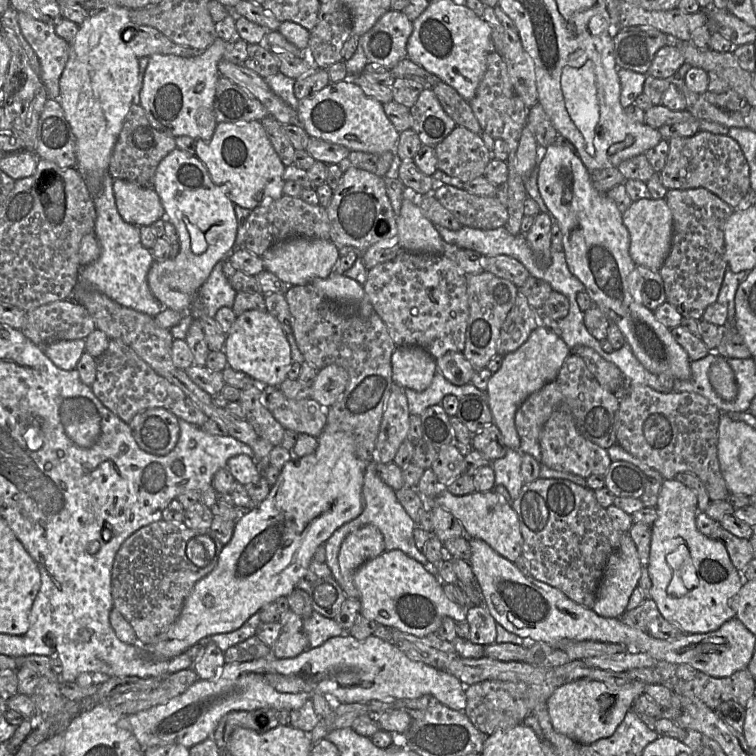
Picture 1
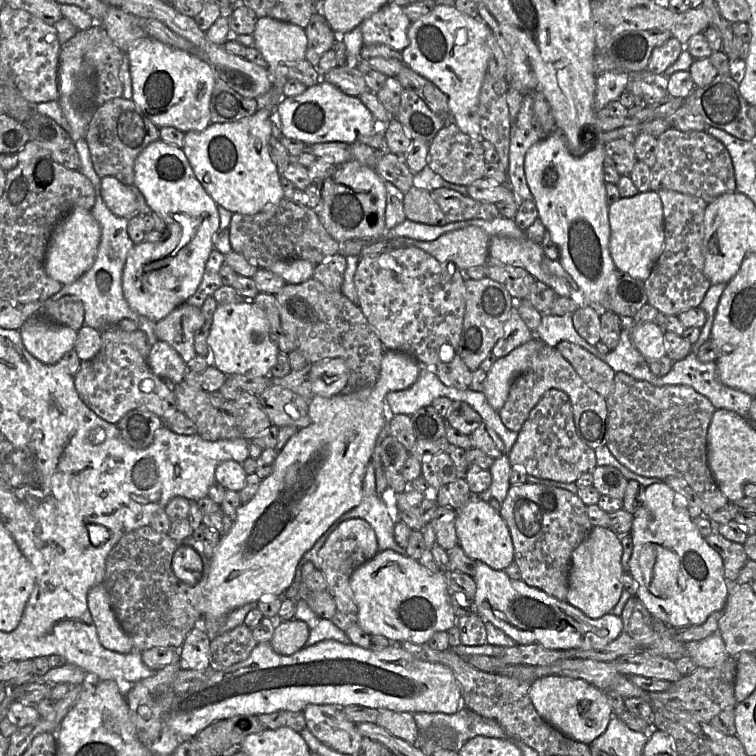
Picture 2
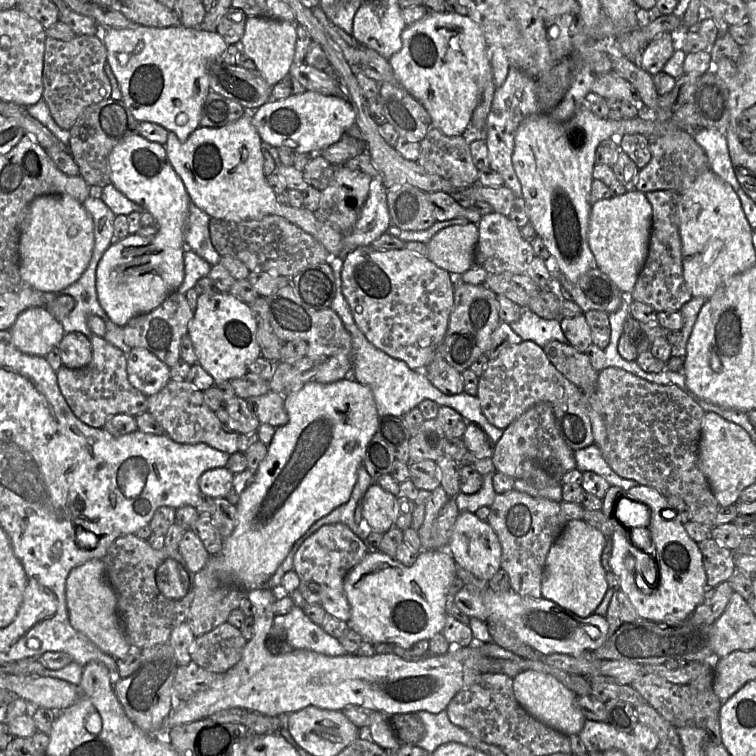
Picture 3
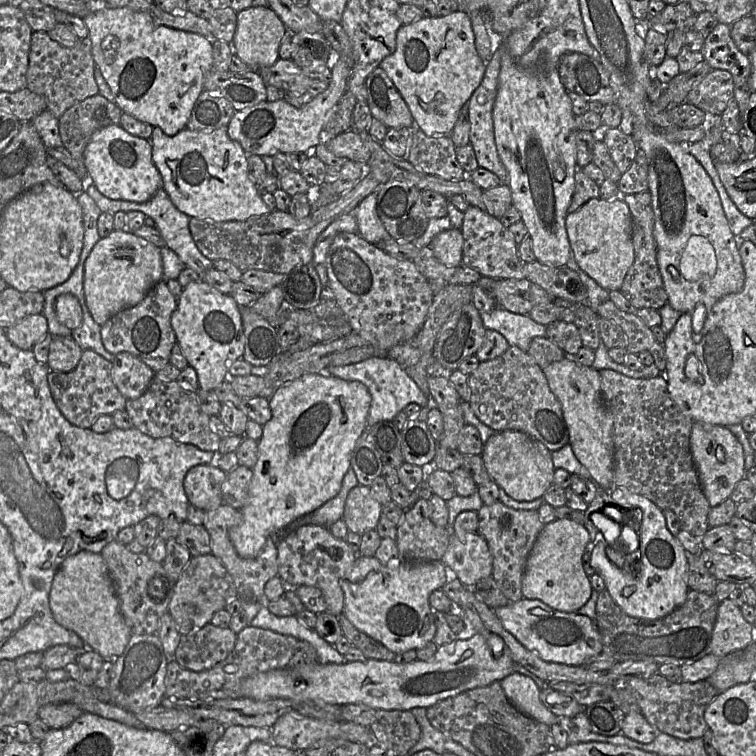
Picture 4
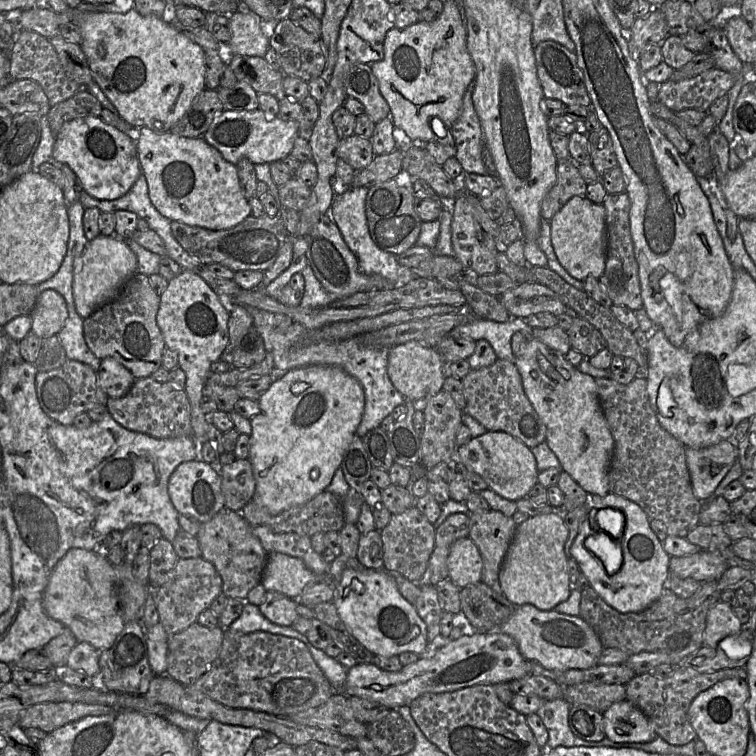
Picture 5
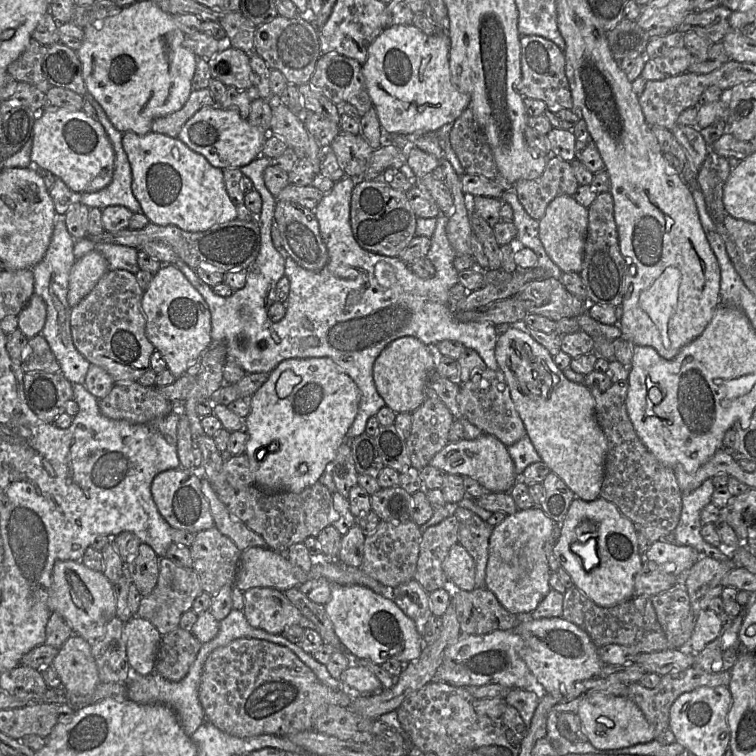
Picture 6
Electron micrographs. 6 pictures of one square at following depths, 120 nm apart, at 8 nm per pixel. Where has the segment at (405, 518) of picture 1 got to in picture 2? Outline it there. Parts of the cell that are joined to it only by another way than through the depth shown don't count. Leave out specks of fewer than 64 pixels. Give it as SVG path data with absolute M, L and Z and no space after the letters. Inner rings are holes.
M372 462L368 463L363 480L363 497L361 503L339 517L327 532L333 532L342 522L350 519L363 519L373 528L379 551L391 550L406 555L394 538L394 527L399 521L399 509L396 504L388 507L376 486L376 471Z

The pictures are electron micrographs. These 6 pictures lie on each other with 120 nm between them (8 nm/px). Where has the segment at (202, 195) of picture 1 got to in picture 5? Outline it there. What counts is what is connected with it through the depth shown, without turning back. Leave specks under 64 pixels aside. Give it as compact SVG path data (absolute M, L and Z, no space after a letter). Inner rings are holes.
M96 117L67 122L55 137L52 157L67 165L78 177L82 190L98 200L124 196L142 174L136 141ZM99 235L88 242L75 266L73 277L73 298L77 313L89 317L104 304L114 300L127 280L137 273L137 258L124 239L115 235Z

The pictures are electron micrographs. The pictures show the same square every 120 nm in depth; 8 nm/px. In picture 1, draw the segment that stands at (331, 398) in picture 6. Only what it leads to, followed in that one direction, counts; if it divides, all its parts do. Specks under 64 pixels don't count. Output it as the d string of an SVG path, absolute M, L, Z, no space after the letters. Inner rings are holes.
M397 346L391 365L394 383L414 391L427 389L437 372L436 359L419 347ZM324 429L317 439L318 447L313 454L288 461L268 497L259 505L241 512L233 536L221 550L216 567L194 585L176 621L151 645L143 646L151 656L165 660L177 657L212 635L239 629L263 606L288 596L306 576L317 547L326 543L338 528L362 513L367 463L357 456L352 435Z

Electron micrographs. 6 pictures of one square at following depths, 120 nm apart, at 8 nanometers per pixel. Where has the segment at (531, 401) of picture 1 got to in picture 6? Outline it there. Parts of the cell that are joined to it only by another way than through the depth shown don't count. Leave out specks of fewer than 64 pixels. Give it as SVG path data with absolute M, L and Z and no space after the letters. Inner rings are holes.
M486 368L474 374L467 382L460 384L458 401L462 417L468 419L484 434L495 436L504 445L511 446L526 436L525 425L516 410L509 386L500 369Z

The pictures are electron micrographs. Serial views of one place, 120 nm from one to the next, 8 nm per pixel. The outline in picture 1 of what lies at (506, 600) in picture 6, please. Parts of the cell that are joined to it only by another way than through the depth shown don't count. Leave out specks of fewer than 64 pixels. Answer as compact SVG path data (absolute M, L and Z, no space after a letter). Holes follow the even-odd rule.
M622 534L619 547L605 564L592 610L605 618L621 618L641 574L636 546L628 534Z

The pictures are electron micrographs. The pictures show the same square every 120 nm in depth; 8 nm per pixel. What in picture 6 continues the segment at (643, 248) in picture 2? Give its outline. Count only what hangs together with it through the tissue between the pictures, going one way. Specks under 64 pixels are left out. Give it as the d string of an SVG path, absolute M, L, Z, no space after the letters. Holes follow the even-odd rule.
M560 195L547 206L545 215L539 220L539 237L552 261L563 271L578 273L581 269L589 222L588 208L579 204L573 196Z

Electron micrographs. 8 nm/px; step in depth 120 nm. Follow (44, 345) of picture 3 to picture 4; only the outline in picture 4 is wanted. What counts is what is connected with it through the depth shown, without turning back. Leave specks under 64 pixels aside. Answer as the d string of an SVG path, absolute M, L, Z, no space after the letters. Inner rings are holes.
M33 314L5 329L9 341L19 349L32 350L33 346L48 334L46 317Z

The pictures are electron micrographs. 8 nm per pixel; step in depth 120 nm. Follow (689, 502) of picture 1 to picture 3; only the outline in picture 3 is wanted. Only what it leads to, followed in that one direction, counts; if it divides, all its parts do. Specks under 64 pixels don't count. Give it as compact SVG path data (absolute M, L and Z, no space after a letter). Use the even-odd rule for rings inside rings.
M637 485L627 490L626 496L628 499L643 503L648 507L647 526L643 528L646 528L649 532L650 543L640 533L637 533L637 535L642 546L650 546L652 548L652 554L636 547L631 540L629 527L616 522L613 534L607 537L612 543L608 564L618 580L619 590L628 596L639 616L644 619L656 623L680 623L688 620L696 607L703 601L705 593L709 588L698 543L690 538L681 522L666 520L662 516L663 510L673 507L669 505L667 498L655 488Z

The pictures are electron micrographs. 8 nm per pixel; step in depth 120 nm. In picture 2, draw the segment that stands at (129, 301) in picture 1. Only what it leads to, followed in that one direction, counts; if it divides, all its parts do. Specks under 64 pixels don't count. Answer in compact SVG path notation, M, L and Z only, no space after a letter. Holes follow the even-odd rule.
M79 139L74 141L74 144L80 161L79 172L89 179L95 190L95 204L89 212L100 226L101 240L92 267L73 283L64 285L62 289L48 300L58 300L66 295L77 297L78 300L83 303L85 310L84 326L104 331L110 327L117 326L120 320L135 320L135 318L140 316L129 306L124 297L122 288L122 272L124 265L128 253L135 244L131 241L127 233L129 219L114 215L101 197L101 178L93 168L87 143L84 139Z

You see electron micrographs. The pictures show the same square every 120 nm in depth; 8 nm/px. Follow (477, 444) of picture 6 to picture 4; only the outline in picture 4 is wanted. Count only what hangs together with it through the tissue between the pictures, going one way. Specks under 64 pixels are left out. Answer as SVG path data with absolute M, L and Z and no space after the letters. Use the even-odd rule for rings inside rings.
M520 431L495 432L484 442L480 454L485 468L501 490L517 501L532 501L542 498L553 485L555 467L552 456L541 442Z

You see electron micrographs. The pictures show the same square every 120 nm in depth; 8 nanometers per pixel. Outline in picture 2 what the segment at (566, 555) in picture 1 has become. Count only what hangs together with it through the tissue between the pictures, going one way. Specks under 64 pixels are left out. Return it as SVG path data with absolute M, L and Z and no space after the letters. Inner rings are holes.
M525 483L510 487L499 513L508 526L514 562L520 569L522 581L565 601L572 553L594 527L588 518L587 506L568 490Z

